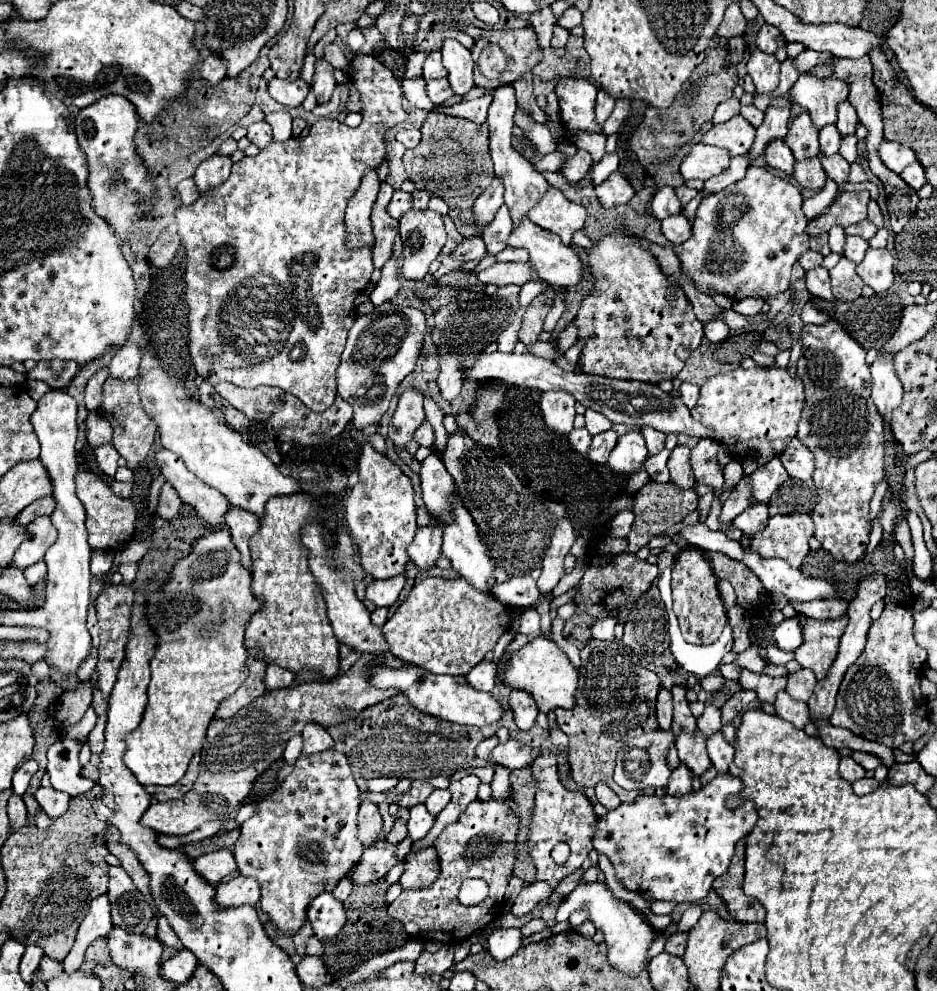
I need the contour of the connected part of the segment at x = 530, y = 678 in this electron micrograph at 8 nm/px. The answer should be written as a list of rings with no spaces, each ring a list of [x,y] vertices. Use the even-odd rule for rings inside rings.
[[[538,636],[520,650],[512,652],[506,668],[500,674],[500,682],[512,690],[524,690],[532,694],[540,712],[550,712],[556,708],[570,710],[576,704],[574,692],[578,688],[578,672],[570,664],[568,656],[546,636]]]

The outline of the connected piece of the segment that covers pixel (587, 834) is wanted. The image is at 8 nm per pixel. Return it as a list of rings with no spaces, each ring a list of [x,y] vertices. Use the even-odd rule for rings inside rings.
[[[542,752],[536,762],[532,764],[532,774],[538,780],[538,792],[536,792],[536,806],[534,806],[534,818],[530,824],[530,834],[528,834],[528,848],[530,856],[536,864],[536,878],[550,882],[552,888],[558,886],[558,882],[582,868],[584,860],[588,858],[588,852],[592,850],[592,838],[596,832],[596,812],[594,806],[588,802],[588,798],[582,792],[572,792],[564,788],[558,780],[556,772],[556,756],[550,752]],[[558,842],[566,842],[570,846],[570,858],[566,864],[556,864],[550,856],[552,848]]]

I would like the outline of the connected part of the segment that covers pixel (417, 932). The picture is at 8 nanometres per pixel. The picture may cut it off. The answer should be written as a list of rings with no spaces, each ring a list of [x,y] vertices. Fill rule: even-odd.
[[[512,792],[504,800],[490,798],[486,802],[474,800],[472,804],[468,804],[468,808],[460,814],[460,820],[456,820],[456,824],[448,824],[444,828],[444,832],[440,832],[440,836],[434,840],[434,848],[440,856],[440,868],[442,868],[440,878],[430,888],[402,890],[402,894],[388,906],[388,914],[392,918],[400,920],[410,936],[440,940],[440,942],[446,942],[446,944],[456,942],[456,940],[464,940],[464,938],[472,936],[476,930],[482,930],[498,914],[498,912],[494,912],[494,908],[504,902],[504,892],[506,892],[508,880],[512,876],[516,854],[518,854],[518,850],[516,850],[518,826],[520,826],[520,822],[518,822],[518,816],[516,816],[516,804],[514,804],[514,798],[512,798]],[[466,878],[484,878],[484,882],[490,888],[490,896],[476,906],[462,906],[458,902],[458,888]]]

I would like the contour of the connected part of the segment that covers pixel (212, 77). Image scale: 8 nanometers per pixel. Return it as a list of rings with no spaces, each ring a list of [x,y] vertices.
[[[208,56],[200,68],[200,76],[202,80],[206,80],[210,86],[218,84],[224,76],[226,76],[226,60],[222,56]]]

